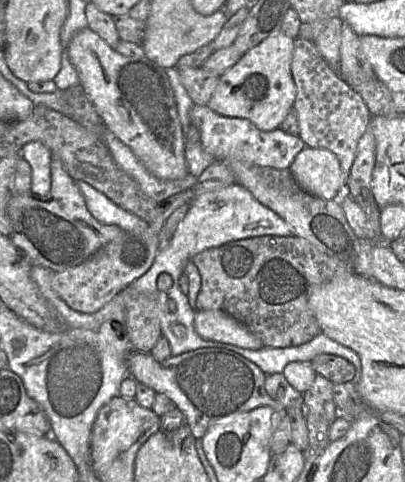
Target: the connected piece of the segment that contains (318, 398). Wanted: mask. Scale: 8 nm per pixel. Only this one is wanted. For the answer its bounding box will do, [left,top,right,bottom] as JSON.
[303,374,339,425]

